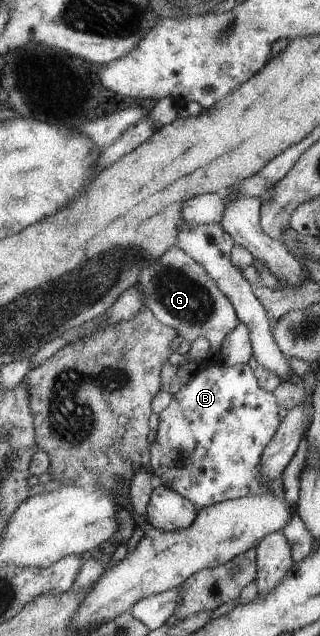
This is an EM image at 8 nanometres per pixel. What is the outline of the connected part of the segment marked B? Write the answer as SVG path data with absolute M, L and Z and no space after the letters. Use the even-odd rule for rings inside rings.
M217 358L207 364L200 366L192 380L173 395L171 404L159 414L157 438L150 444L149 450L150 469L159 483L175 490L198 509L243 496L261 496L269 491L268 482L259 482L257 470L263 450L281 423L275 396L258 385L254 371L248 364L227 366Z

